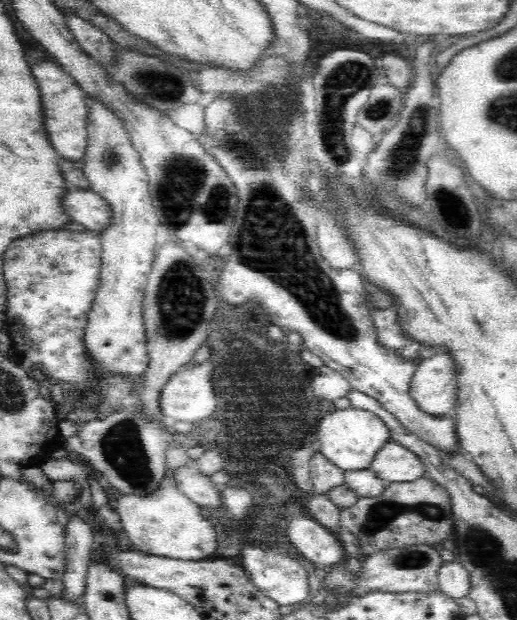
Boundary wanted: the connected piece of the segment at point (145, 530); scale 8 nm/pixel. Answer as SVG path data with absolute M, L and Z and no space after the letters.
M169 445L166 451L167 485L163 485L163 493L159 497L127 497L127 501L119 501L119 497L109 496L109 503L119 514L123 534L131 540L132 550L139 550L152 556L176 558L177 560L206 560L215 556L219 543L213 525L201 515L201 508L185 494L179 492L171 471L191 461L187 447Z

